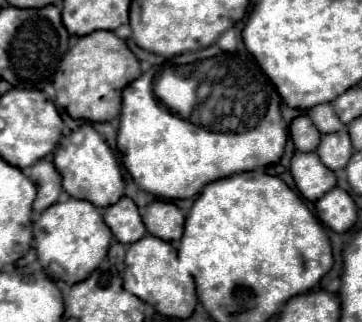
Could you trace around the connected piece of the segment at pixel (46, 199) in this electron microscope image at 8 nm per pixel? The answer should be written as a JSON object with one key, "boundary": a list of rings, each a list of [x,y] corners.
{"boundary":[[[47,159],[37,161],[31,167],[31,175],[29,179],[35,183],[37,187],[37,199],[33,203],[33,211],[41,213],[47,207],[51,207],[51,203],[55,203],[59,199],[61,193],[61,183],[59,183],[59,171],[55,171],[55,165]]]}

